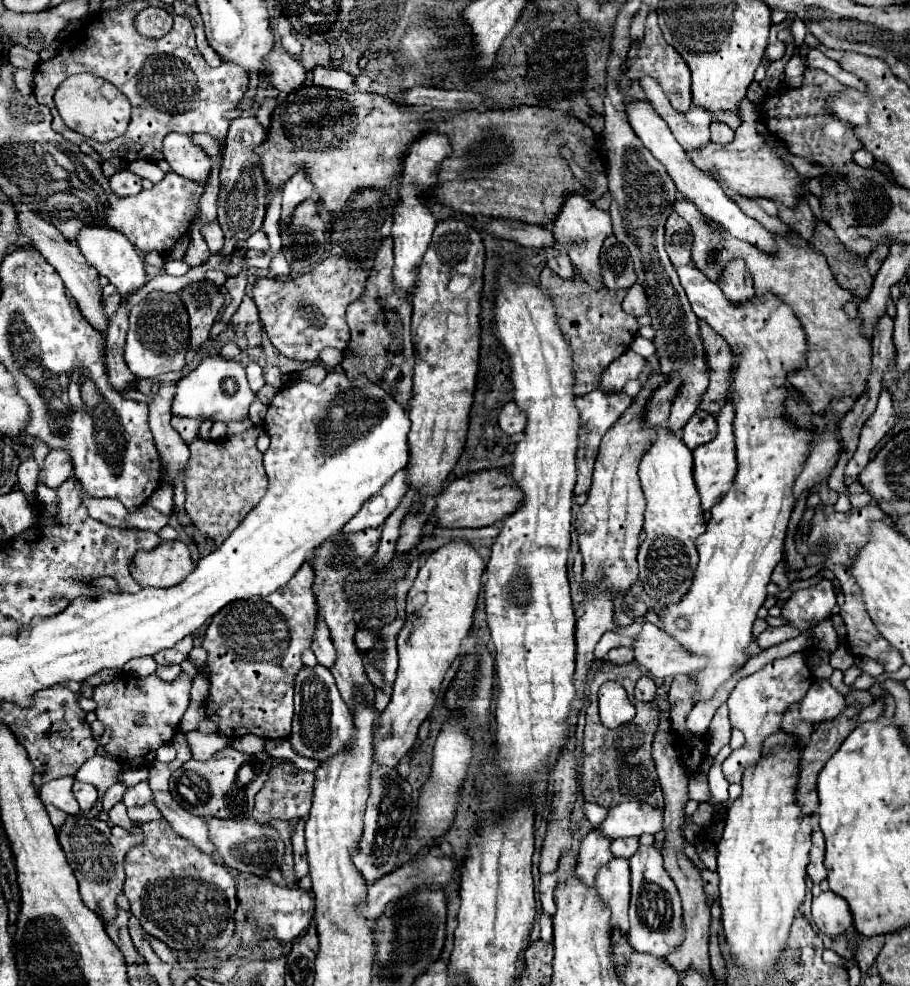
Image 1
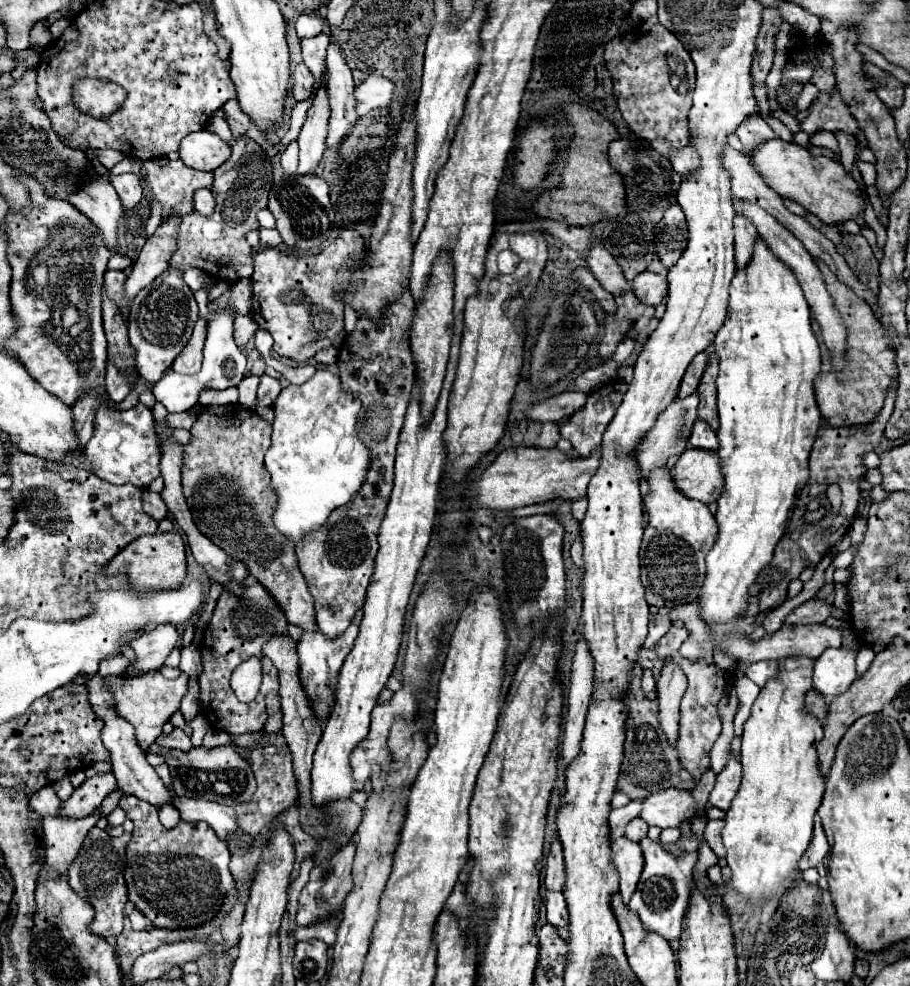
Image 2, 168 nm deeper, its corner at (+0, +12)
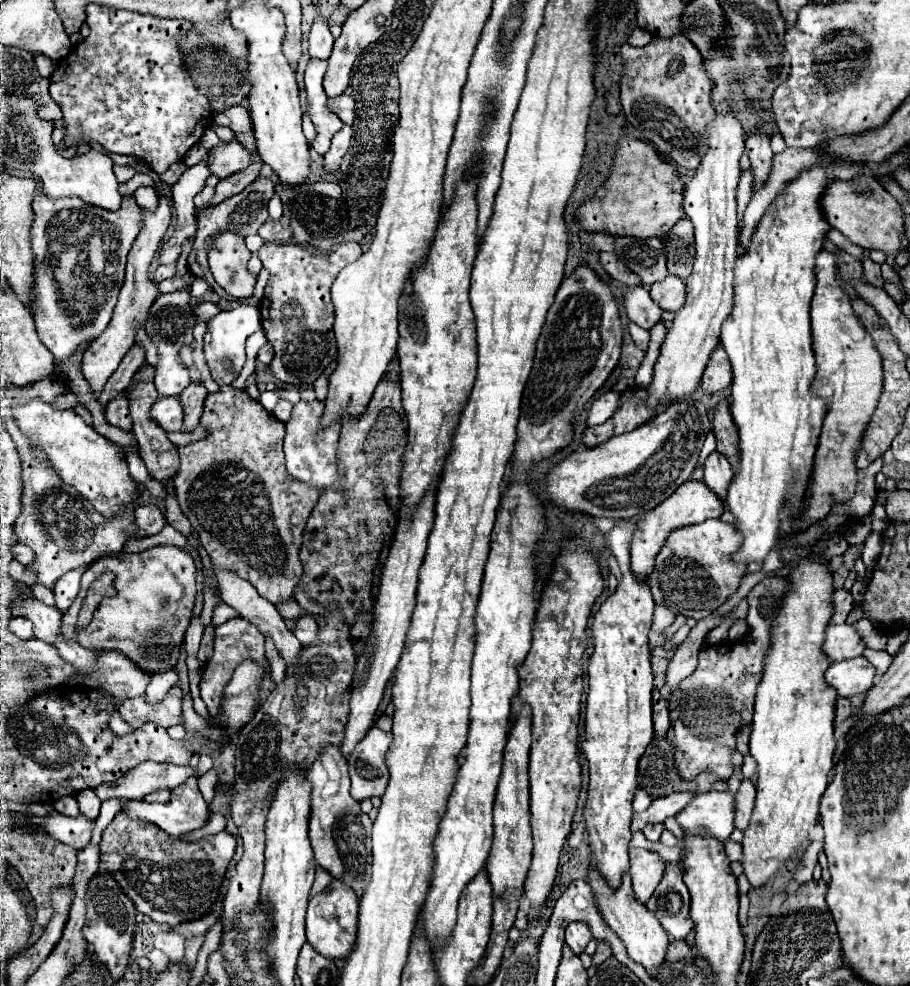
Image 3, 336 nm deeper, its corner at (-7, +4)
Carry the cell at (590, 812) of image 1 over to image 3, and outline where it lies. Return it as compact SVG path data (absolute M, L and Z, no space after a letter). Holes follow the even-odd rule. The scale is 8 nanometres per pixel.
M638 789L636 797L634 797L634 811L644 811L650 807L650 803L652 803L650 795L644 789Z

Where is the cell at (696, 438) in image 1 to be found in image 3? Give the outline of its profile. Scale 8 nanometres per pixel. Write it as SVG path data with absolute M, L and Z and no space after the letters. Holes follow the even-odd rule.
M716 451L708 455L708 459L704 461L704 483L724 501L724 495L728 493L728 483L732 483L732 467L724 459L724 455Z

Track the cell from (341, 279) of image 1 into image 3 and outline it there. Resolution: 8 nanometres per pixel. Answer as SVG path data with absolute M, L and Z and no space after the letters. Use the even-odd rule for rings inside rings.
M264 243L258 251L262 265L270 269L270 281L260 303L260 317L268 341L274 345L274 359L268 369L278 381L312 385L336 359L338 349L332 329L334 307L330 303L330 287L336 275L360 255L362 247L358 243L344 243L320 255L312 255L296 243Z

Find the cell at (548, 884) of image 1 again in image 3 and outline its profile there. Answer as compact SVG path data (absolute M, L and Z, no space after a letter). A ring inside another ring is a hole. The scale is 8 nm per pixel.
M570 923L566 927L566 943L574 951L574 955L580 955L586 949L590 939L592 939L592 935L584 923Z

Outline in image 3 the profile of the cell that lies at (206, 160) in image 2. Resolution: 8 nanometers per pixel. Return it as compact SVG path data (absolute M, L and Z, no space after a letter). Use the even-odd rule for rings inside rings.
M238 141L218 145L208 159L210 159L212 173L218 175L220 179L226 179L226 177L238 173L252 163L250 151L246 147L242 147Z

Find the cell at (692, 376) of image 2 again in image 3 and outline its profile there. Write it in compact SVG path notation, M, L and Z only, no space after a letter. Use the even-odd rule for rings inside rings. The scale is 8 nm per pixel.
M716 347L706 365L706 371L700 381L700 389L704 393L718 393L730 387L732 383L732 365L728 365L728 355L724 355L724 347Z

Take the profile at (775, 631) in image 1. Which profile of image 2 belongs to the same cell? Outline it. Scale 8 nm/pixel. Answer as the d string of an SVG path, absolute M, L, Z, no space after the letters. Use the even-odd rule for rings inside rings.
M811 599L805 601L803 605L799 605L797 609L793 609L787 619L785 625L811 625L811 623L823 623L827 617L831 615L831 607L821 601L821 599Z

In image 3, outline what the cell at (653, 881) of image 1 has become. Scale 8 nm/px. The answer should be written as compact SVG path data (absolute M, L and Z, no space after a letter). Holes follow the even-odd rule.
M666 863L664 877L646 907L656 915L672 939L686 939L694 923L690 919L690 893L682 881L678 863Z

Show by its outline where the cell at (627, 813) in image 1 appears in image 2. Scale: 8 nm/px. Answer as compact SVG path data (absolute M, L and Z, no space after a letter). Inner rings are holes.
M665 789L641 801L639 817L647 825L657 825L665 829L665 827L677 827L683 819L691 819L695 809L697 805L689 791Z

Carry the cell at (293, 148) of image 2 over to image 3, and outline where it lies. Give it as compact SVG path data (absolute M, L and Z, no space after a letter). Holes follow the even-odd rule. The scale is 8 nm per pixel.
M307 100L307 107L306 111L303 113L302 116L302 130L304 135L306 136L306 139L308 141L308 144L311 145L312 141L314 140L314 137L316 136L316 129L314 127L314 124L311 121L311 117L309 114L309 107L310 107L310 102Z

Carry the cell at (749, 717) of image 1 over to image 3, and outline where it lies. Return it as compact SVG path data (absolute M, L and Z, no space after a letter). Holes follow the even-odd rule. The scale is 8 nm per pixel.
M744 779L736 793L736 829L740 829L740 831L746 831L746 827L748 827L750 813L754 809L754 797L756 797L756 789L754 789L752 781Z

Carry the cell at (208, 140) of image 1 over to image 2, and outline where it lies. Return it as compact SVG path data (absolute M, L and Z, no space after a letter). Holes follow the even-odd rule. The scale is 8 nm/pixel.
M219 115L211 117L209 123L205 125L205 129L211 131L211 133L215 133L215 135L219 135L219 137L225 139L225 141L229 141L229 139L233 137L233 133L231 133L231 129L229 129L229 123L227 123L223 117L219 117Z

